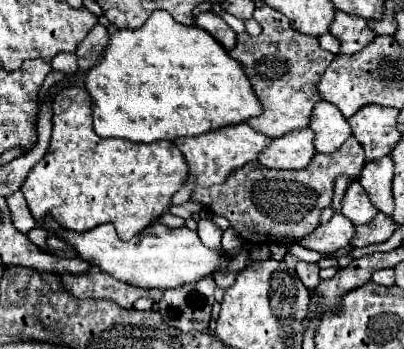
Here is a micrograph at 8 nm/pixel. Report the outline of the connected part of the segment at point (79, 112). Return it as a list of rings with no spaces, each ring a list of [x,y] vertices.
[[[69,87],[59,91],[53,99],[53,135],[51,145],[41,159],[25,177],[21,193],[31,209],[31,215],[39,225],[51,215],[63,229],[83,233],[101,223],[113,223],[117,235],[129,241],[141,233],[149,223],[161,217],[171,207],[171,197],[181,189],[187,177],[187,163],[181,151],[171,141],[153,143],[133,143],[123,139],[103,139],[97,137],[91,125],[91,99],[83,87]]]

